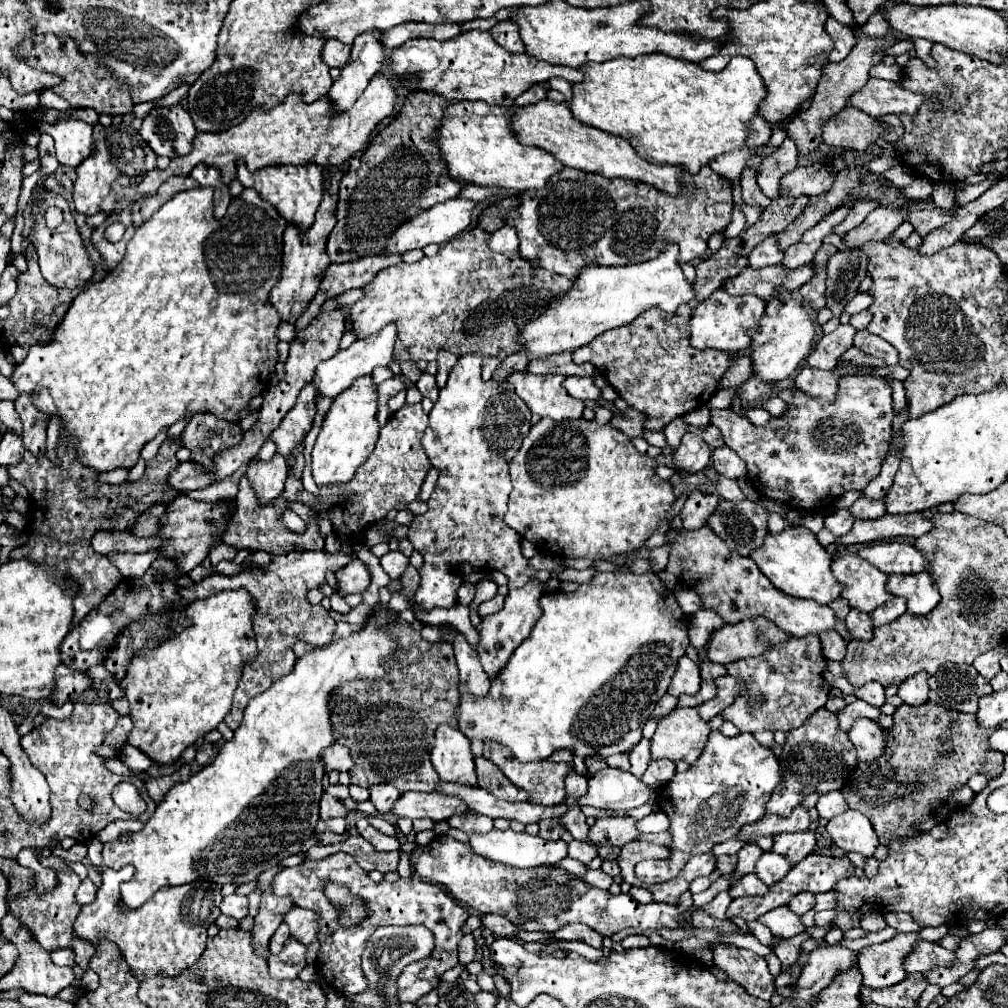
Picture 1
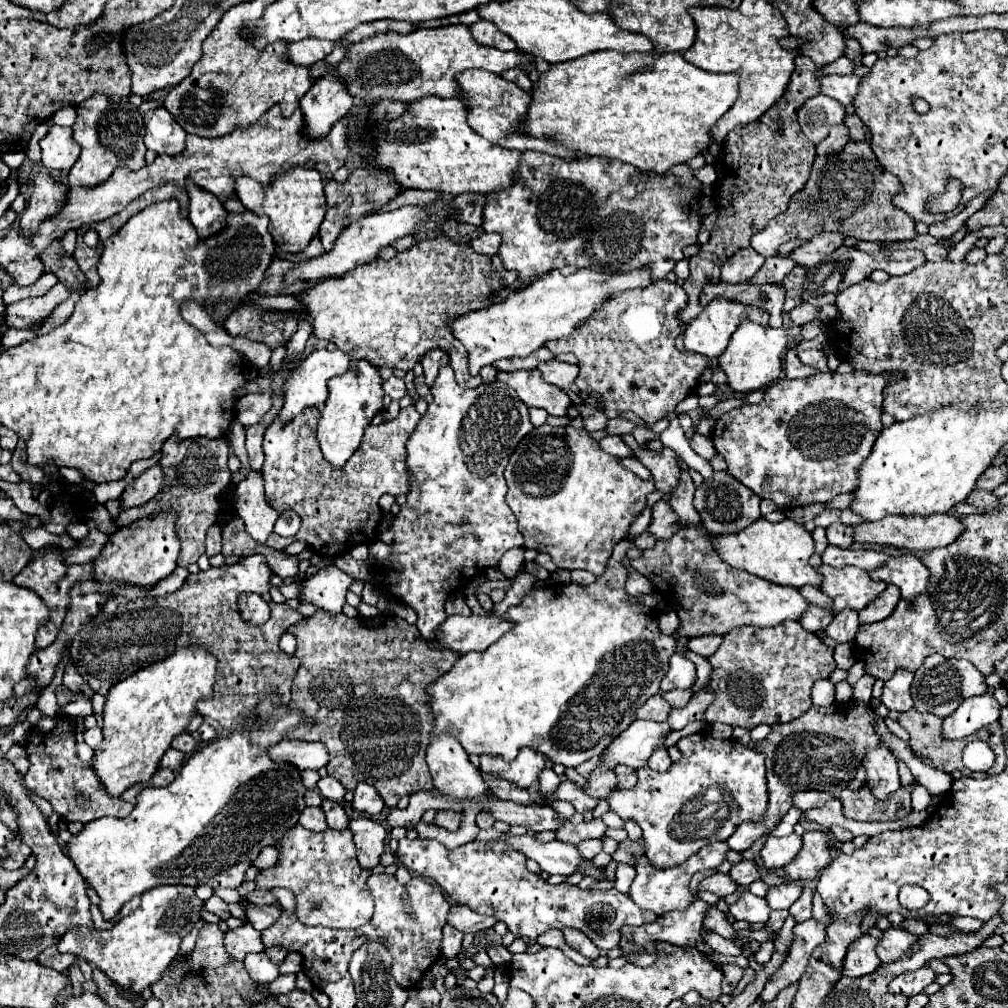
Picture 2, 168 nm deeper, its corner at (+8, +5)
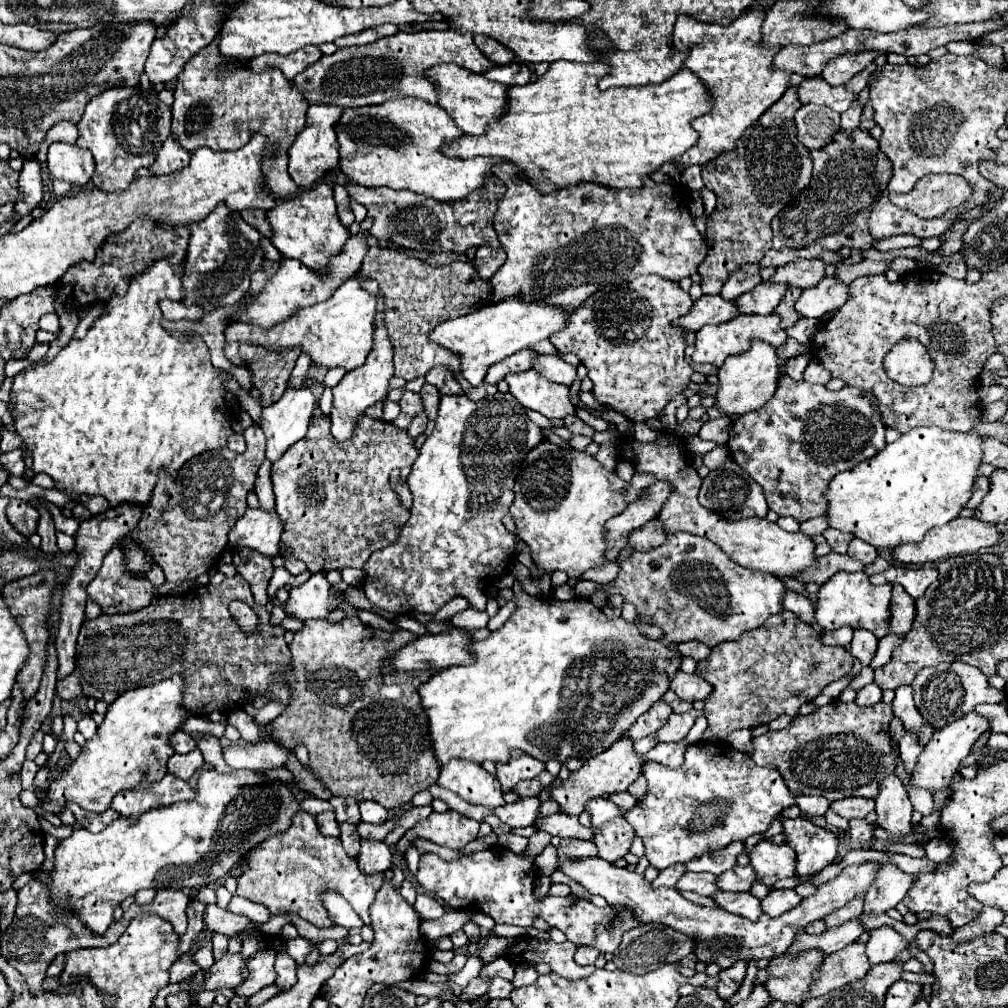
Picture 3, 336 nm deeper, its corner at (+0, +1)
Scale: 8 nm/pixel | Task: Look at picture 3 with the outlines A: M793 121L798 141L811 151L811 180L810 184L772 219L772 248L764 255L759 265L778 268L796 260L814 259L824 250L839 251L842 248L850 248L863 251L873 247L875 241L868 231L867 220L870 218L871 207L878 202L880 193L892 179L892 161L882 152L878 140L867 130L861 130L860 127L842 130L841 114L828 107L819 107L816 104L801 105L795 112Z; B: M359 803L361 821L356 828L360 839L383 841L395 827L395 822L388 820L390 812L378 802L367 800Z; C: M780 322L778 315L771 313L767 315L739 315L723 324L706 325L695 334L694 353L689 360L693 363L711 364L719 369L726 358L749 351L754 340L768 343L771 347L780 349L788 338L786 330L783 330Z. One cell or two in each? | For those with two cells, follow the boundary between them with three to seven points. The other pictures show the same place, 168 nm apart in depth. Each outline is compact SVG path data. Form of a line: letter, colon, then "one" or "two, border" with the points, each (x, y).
A: two, border (840, 128), (823, 147), (810, 150)
B: two, border (387, 820), (380, 824), (360, 821)
C: one

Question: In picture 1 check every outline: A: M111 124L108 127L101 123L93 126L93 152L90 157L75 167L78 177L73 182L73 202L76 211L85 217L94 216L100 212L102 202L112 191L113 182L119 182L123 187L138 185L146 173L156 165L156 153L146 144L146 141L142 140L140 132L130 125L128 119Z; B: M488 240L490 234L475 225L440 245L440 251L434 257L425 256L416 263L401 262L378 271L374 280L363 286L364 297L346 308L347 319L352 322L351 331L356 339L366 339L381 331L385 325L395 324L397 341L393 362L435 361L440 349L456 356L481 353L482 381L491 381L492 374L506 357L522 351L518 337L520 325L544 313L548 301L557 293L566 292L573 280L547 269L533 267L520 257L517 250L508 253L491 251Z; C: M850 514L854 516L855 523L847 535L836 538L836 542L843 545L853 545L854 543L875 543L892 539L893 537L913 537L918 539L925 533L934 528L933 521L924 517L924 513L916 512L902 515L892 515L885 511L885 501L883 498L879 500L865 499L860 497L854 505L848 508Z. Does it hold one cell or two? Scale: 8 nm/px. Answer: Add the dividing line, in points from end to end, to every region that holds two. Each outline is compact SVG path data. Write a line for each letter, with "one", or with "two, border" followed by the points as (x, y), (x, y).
A: one
B: one
C: two, border (886, 513), (873, 519), (855, 520)

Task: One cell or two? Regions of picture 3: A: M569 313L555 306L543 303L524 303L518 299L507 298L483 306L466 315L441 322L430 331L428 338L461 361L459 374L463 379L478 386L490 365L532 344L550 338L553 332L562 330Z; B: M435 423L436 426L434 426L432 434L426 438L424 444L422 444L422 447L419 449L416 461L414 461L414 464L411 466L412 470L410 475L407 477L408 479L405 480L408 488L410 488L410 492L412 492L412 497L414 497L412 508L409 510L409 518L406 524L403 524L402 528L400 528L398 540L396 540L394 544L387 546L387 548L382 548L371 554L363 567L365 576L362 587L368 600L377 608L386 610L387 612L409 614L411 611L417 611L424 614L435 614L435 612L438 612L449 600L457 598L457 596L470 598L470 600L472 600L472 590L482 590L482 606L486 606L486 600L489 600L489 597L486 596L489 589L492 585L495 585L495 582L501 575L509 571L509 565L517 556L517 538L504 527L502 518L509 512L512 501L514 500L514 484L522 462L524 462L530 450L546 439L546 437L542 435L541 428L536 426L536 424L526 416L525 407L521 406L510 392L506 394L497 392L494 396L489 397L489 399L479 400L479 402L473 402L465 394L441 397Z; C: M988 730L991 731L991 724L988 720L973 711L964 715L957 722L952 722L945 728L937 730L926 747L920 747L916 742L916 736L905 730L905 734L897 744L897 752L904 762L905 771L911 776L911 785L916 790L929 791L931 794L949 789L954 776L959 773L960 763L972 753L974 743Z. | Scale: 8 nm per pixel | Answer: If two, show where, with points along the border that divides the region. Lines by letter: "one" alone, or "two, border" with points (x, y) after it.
A: one
B: one
C: two, border (923, 747), (917, 756), (917, 762), (911, 775)

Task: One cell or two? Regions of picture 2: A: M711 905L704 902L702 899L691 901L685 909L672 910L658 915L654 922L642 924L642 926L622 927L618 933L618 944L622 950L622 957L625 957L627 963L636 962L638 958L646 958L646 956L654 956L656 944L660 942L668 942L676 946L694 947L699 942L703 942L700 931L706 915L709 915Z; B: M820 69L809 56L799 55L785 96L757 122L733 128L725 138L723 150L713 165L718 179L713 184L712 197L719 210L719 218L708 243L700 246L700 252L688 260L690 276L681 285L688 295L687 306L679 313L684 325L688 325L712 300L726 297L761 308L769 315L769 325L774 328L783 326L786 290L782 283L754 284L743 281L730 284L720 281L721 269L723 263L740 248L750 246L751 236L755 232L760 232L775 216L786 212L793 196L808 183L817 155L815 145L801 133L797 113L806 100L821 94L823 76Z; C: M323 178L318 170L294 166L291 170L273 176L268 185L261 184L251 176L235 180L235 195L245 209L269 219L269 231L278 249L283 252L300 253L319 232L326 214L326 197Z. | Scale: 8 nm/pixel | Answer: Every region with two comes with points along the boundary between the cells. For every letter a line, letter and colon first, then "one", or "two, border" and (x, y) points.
A: one
B: two, border (721, 281), (707, 284), (701, 290), (698, 298), (702, 306)
C: one

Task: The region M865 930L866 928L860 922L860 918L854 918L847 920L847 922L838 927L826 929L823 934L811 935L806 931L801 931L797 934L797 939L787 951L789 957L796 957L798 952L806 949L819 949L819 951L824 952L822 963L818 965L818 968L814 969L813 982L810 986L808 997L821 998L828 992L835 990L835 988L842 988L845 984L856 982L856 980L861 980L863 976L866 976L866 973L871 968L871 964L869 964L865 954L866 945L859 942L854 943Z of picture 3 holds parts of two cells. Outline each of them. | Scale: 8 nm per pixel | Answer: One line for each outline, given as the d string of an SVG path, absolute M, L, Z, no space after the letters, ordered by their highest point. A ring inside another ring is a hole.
M860 918L847 920L844 924L826 929L823 934L811 935L806 931L797 934L794 944L787 951L789 957L796 957L798 952L806 949L819 949L824 955L843 950L853 944L866 928Z
M853 943L838 952L824 955L822 963L814 969L808 997L821 998L845 984L861 980L870 971L871 964L865 954L864 943Z

